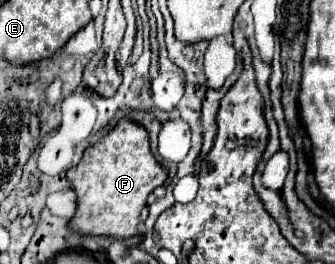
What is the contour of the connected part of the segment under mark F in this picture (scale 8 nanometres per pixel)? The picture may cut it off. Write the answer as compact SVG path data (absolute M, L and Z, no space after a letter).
M121 119L113 131L91 145L83 159L67 171L67 181L77 193L77 211L69 229L89 237L127 239L139 233L139 213L147 205L147 195L167 179L165 167L149 151L149 137L141 125Z

